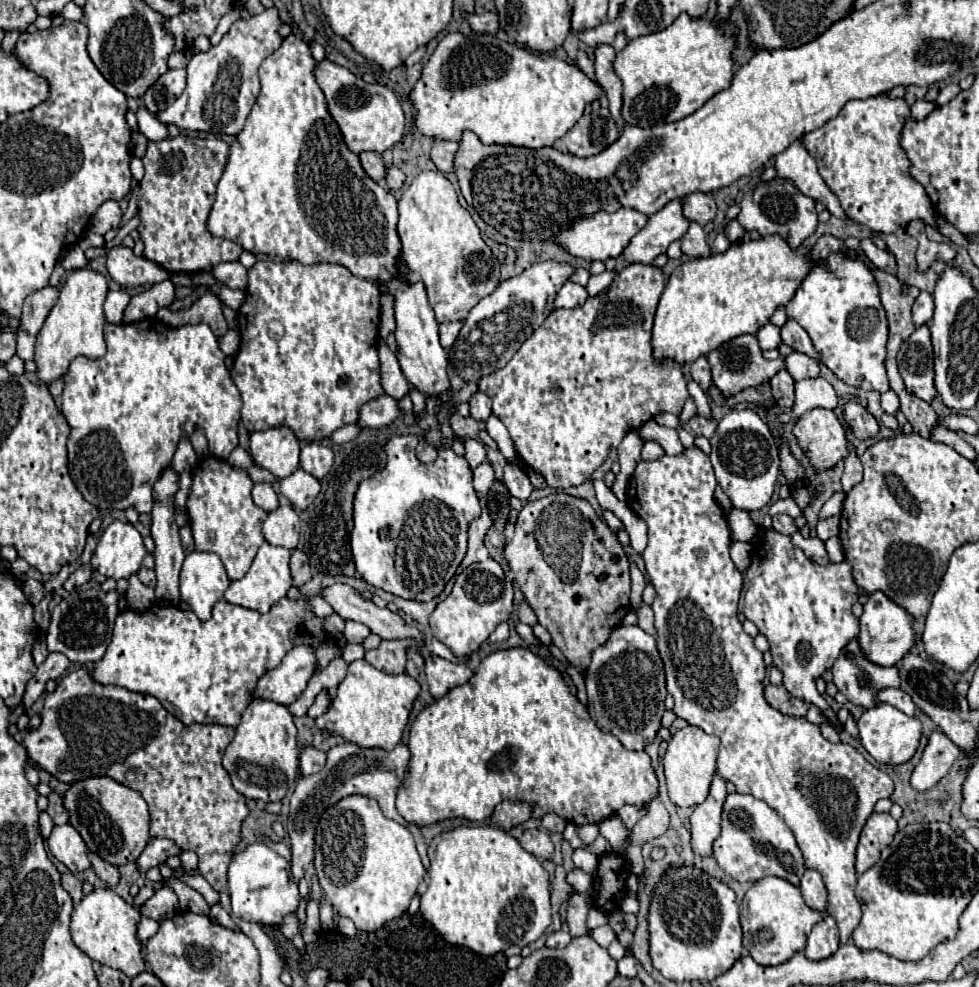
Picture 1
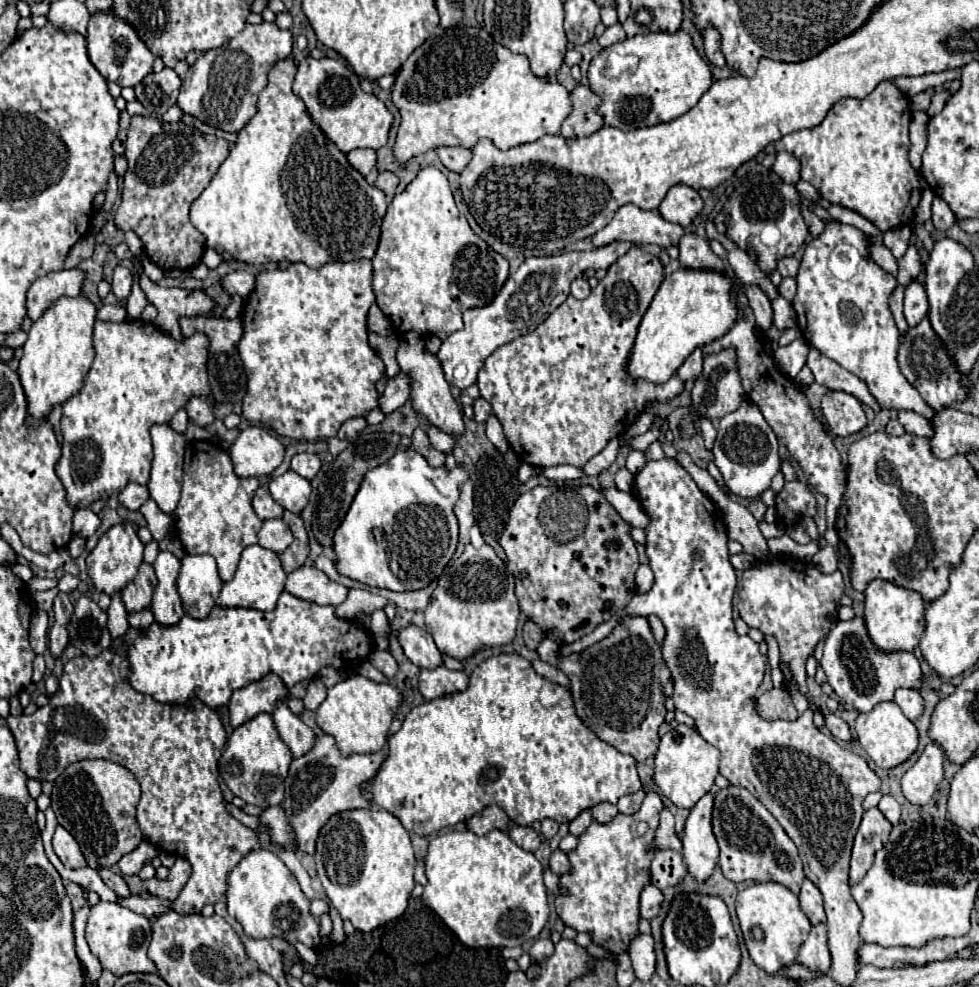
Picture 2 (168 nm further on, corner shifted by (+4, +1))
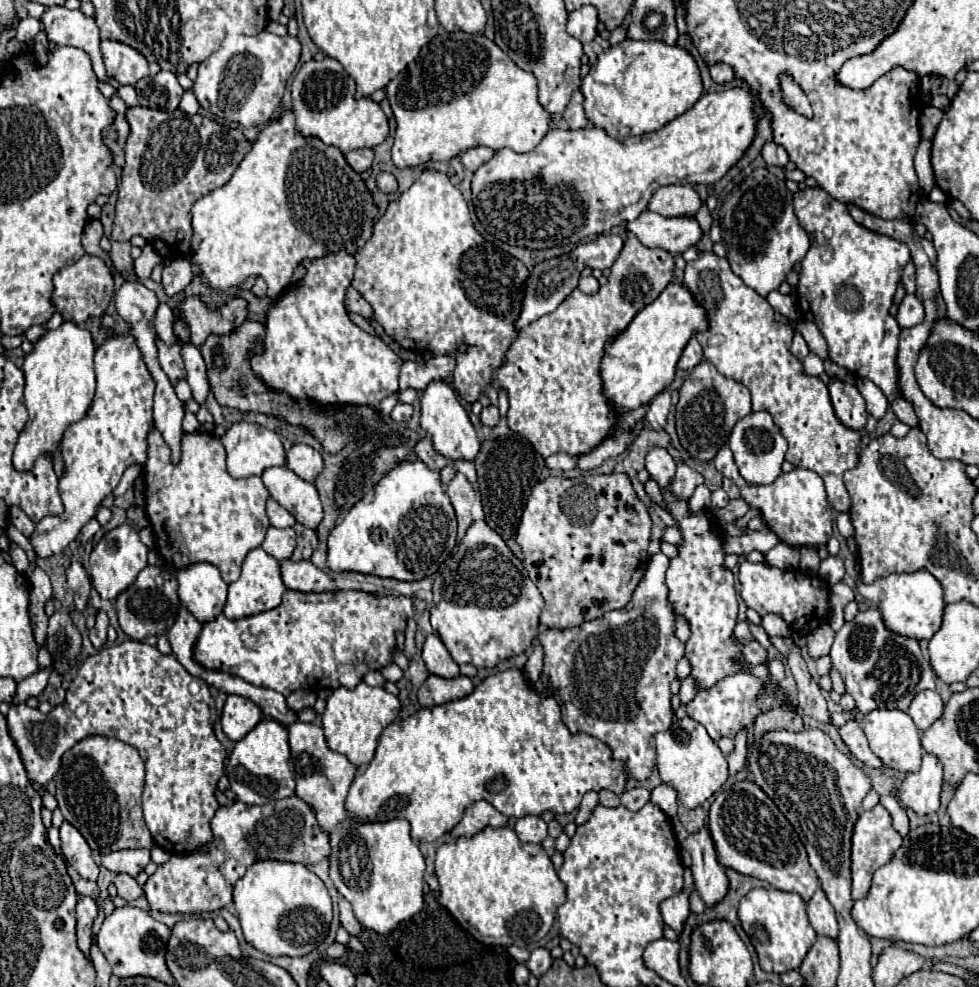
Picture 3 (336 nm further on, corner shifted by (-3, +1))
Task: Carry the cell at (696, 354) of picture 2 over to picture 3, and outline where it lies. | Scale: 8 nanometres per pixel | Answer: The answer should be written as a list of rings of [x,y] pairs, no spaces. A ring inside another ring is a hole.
[[[692,338],[692,340],[686,344],[686,348],[684,348],[684,354],[682,354],[680,362],[678,362],[678,368],[682,368],[682,370],[692,370],[696,364],[702,362],[702,358],[704,358],[702,346],[698,344],[696,338]]]

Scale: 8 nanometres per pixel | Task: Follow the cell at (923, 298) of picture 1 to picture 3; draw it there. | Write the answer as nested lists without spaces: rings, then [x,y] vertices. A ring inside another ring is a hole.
[[[906,294],[906,298],[902,300],[902,304],[898,308],[898,314],[896,314],[896,320],[898,320],[900,328],[916,326],[918,322],[922,322],[922,318],[924,318],[922,300],[914,294]]]

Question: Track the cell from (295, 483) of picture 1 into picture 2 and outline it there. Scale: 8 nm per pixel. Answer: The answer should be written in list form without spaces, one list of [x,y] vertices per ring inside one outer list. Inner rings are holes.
[[[293,470],[269,480],[269,492],[277,504],[293,514],[301,514],[301,510],[309,504],[311,484],[309,480],[301,478]]]

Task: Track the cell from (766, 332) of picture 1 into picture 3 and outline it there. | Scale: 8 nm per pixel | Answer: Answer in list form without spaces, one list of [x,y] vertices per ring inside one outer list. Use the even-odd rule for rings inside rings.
[[[758,168],[740,186],[736,186],[724,202],[722,244],[730,254],[730,266],[746,286],[760,296],[768,296],[786,280],[786,274],[796,266],[810,248],[810,236],[802,230],[794,214],[792,192],[786,188],[784,170]]]

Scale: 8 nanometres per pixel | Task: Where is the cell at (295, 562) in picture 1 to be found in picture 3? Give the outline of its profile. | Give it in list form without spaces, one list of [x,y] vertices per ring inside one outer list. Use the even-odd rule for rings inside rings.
[[[300,522],[294,524],[294,530],[296,530],[296,550],[292,554],[292,562],[298,562],[298,560],[310,560],[312,552],[316,550],[318,546],[318,536],[316,536],[316,530],[310,530],[308,526],[302,526]]]

